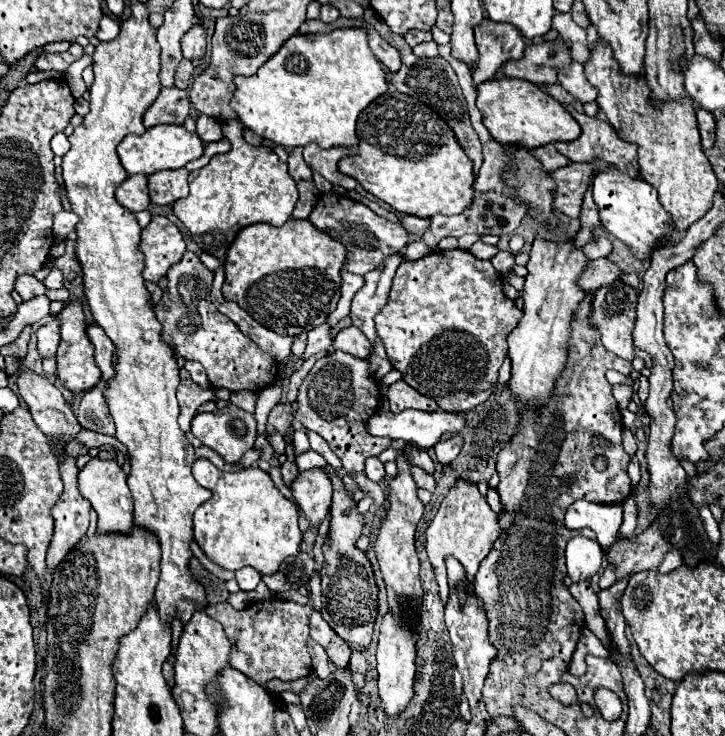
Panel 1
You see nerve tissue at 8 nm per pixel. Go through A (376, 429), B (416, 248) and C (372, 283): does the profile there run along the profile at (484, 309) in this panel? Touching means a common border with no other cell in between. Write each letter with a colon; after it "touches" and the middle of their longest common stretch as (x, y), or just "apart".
A: touches (451, 412)
B: touches (419, 258)
C: touches (385, 303)

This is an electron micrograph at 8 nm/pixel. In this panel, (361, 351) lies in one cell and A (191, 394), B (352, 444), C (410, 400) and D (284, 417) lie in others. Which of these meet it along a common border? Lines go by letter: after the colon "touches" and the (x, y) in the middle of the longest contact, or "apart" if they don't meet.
A: apart
B: touches (349, 353)
C: apart
D: apart

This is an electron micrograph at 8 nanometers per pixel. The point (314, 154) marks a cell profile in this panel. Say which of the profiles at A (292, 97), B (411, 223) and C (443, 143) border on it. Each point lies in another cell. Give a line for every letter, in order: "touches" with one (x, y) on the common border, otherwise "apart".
A: touches (329, 147)
B: apart
C: touches (347, 173)

